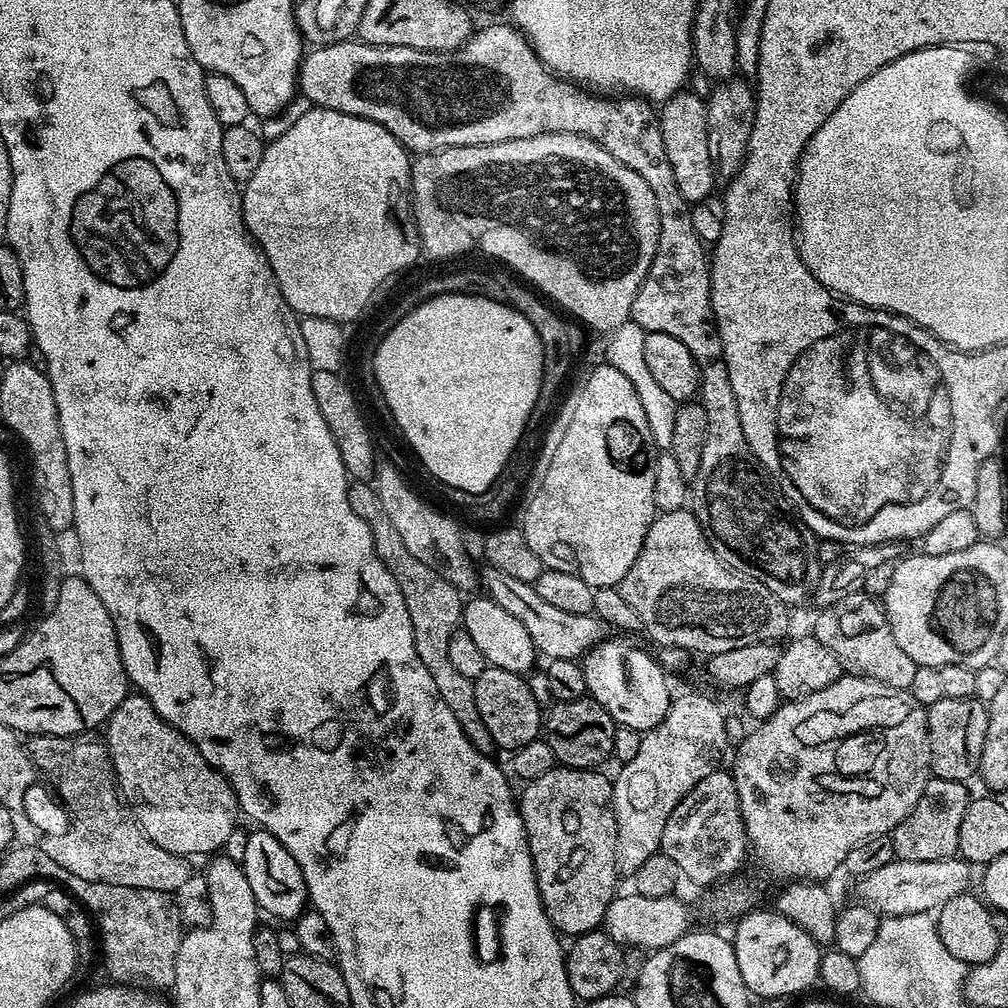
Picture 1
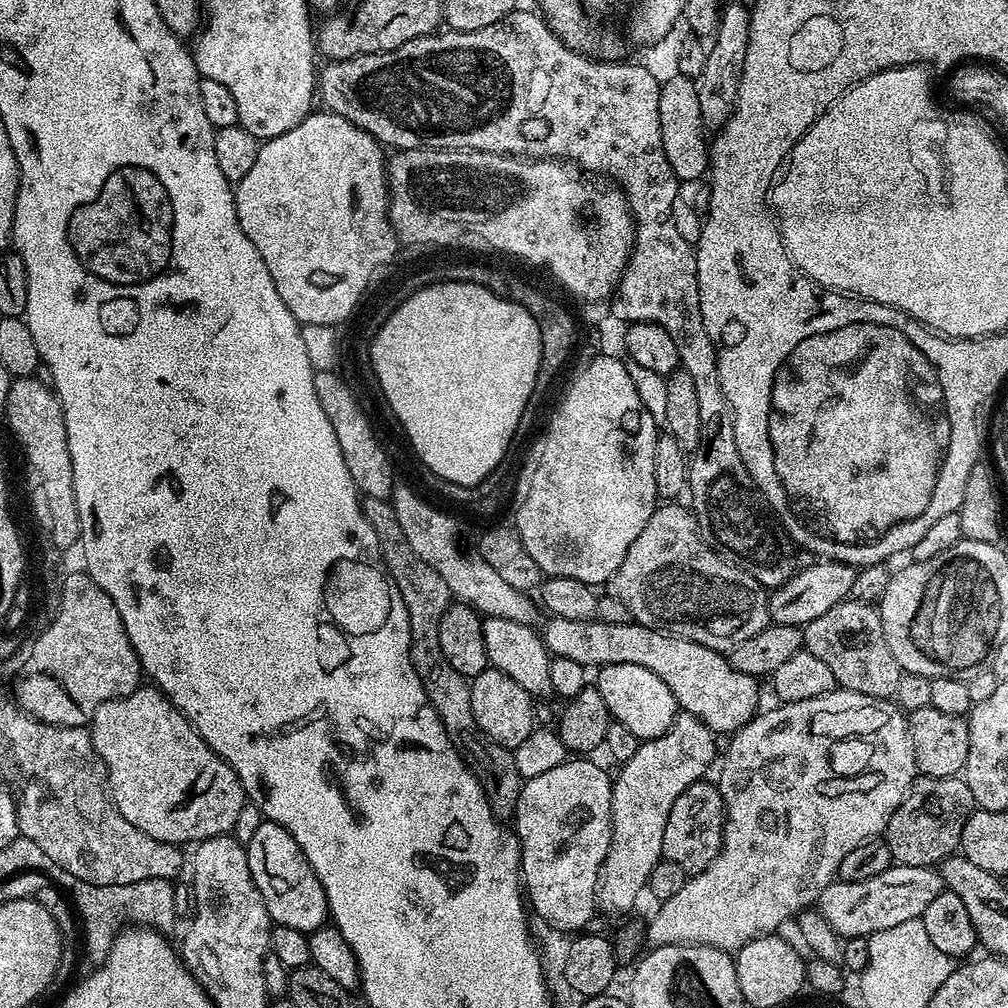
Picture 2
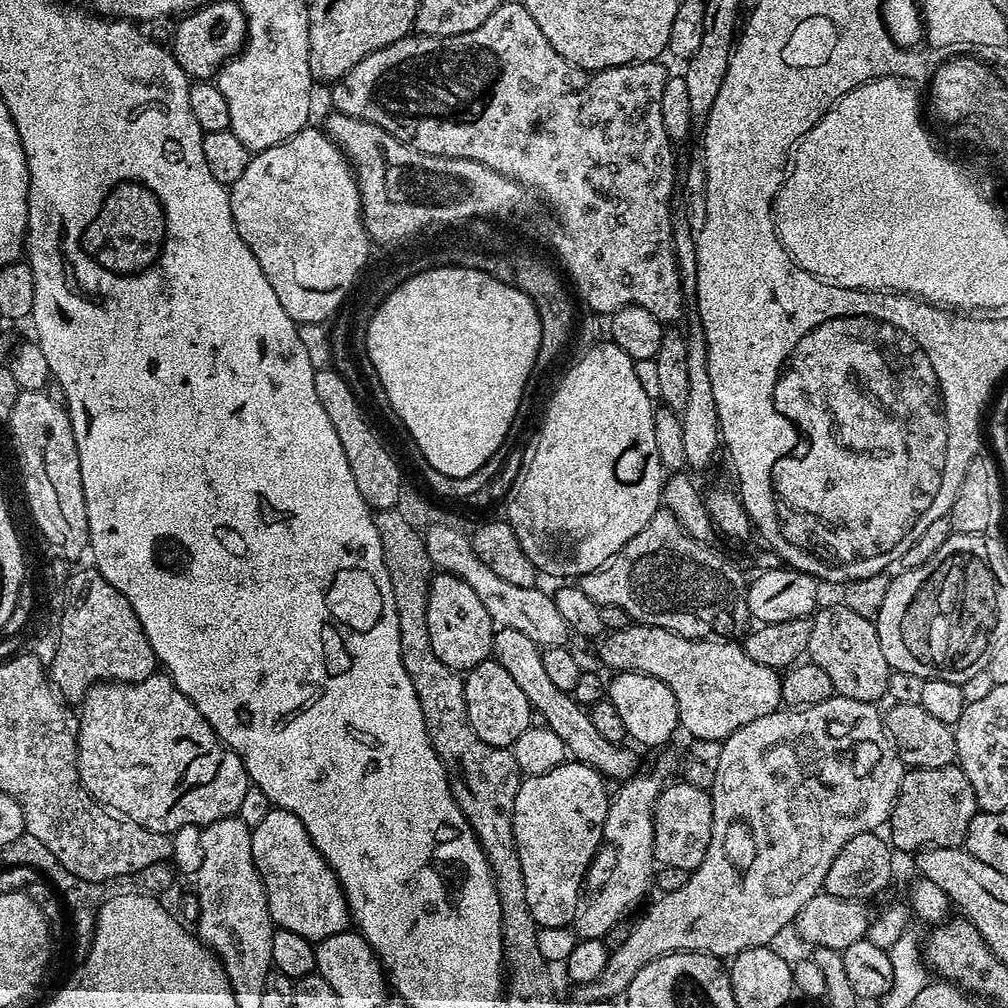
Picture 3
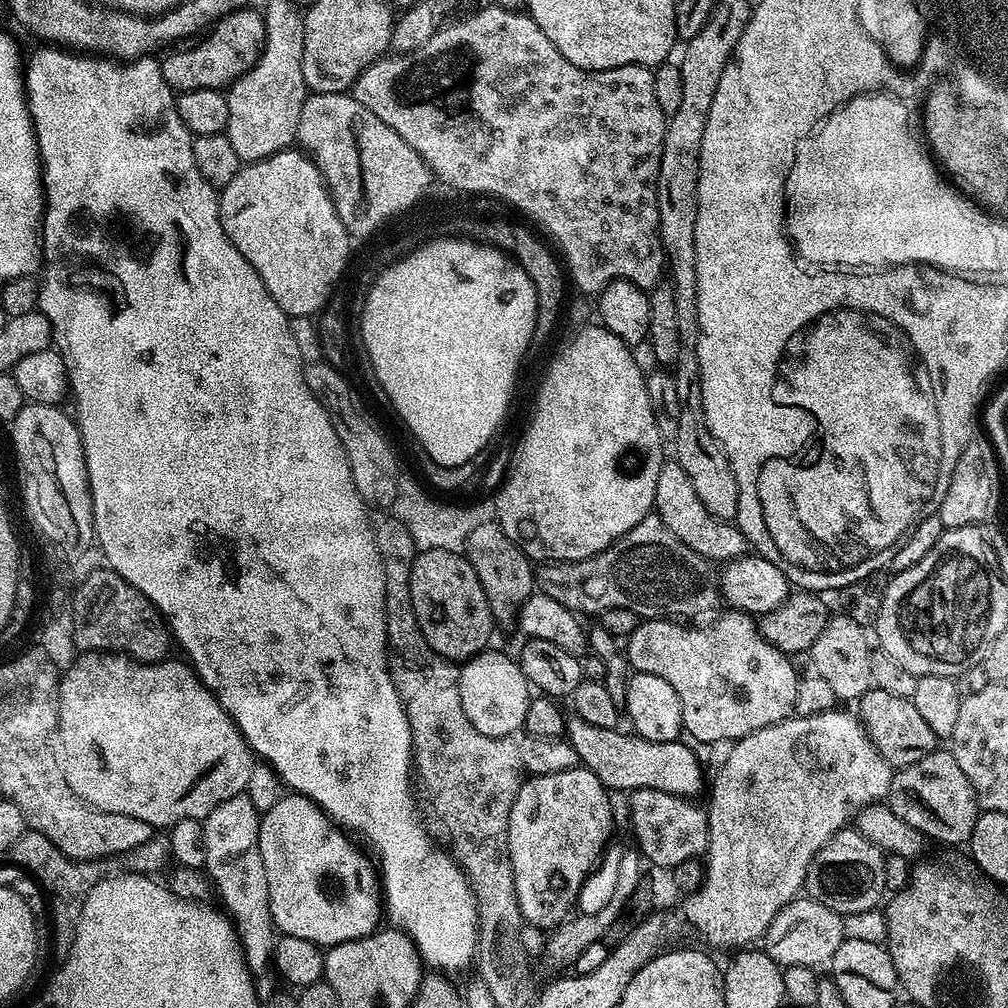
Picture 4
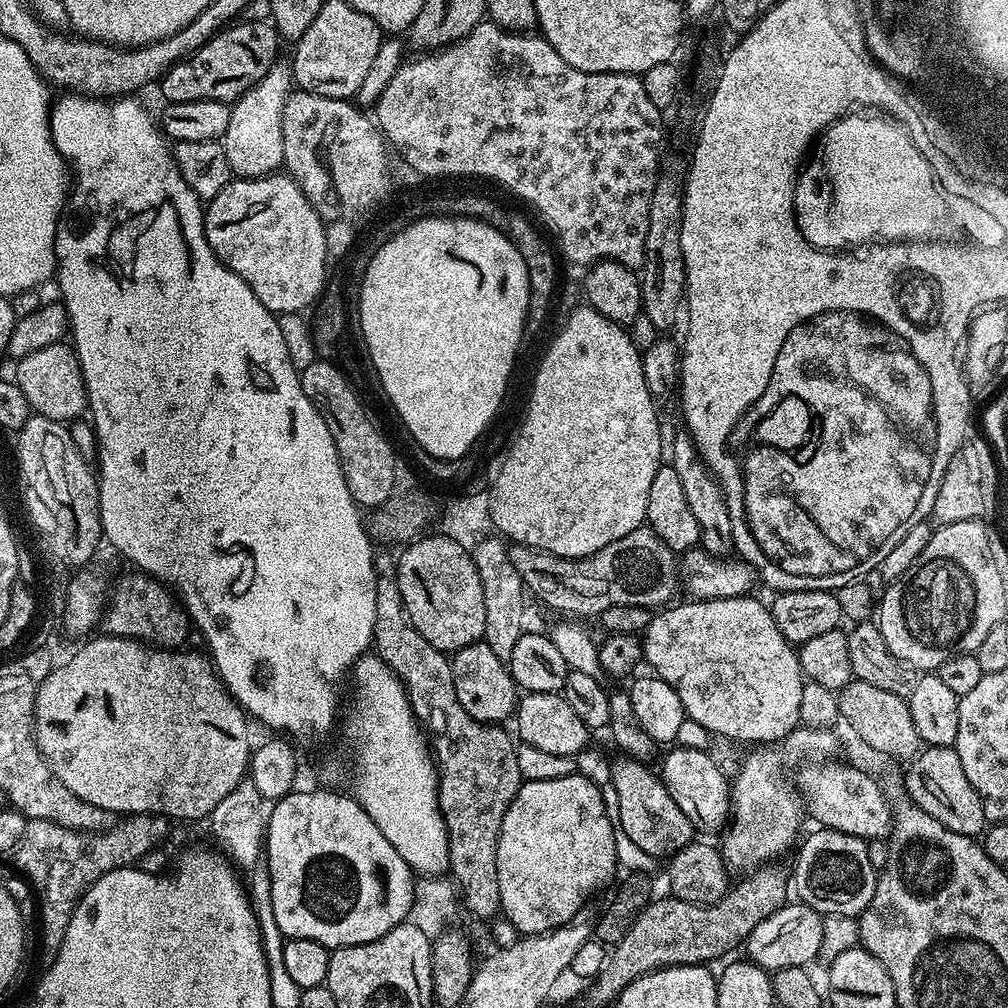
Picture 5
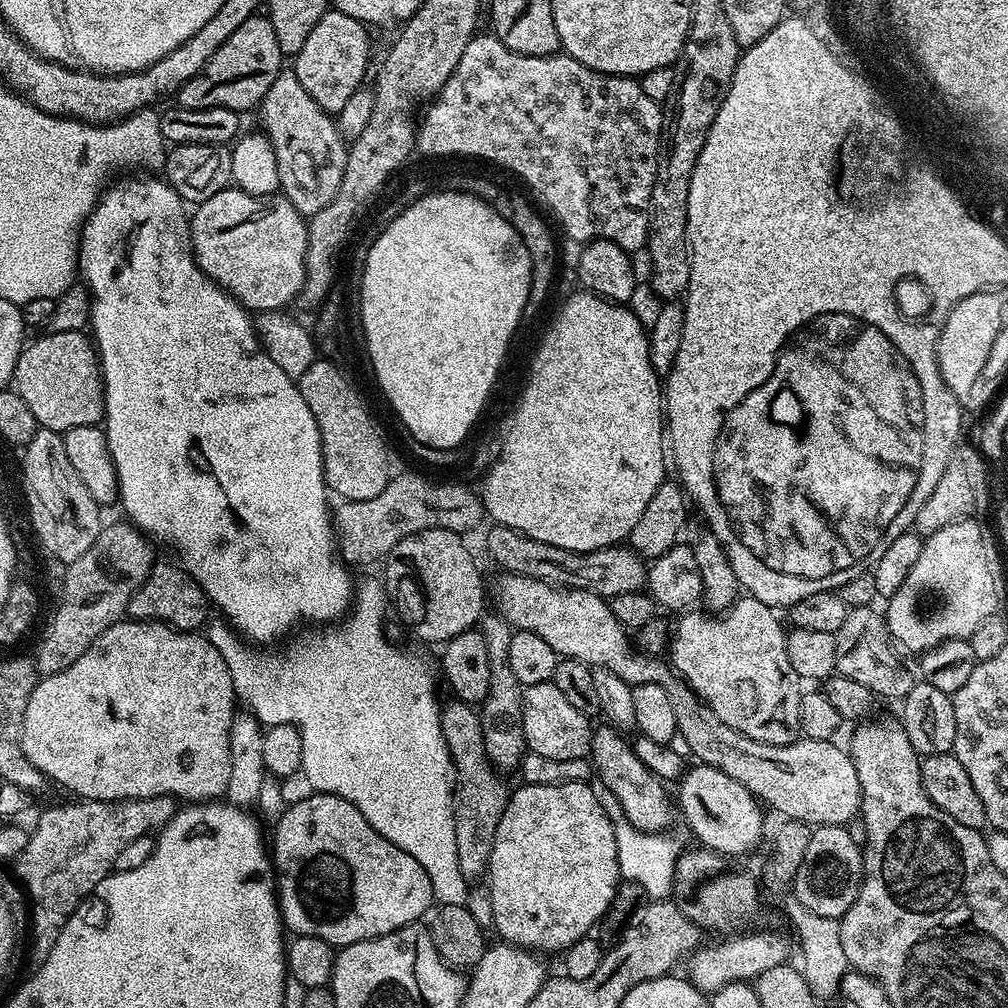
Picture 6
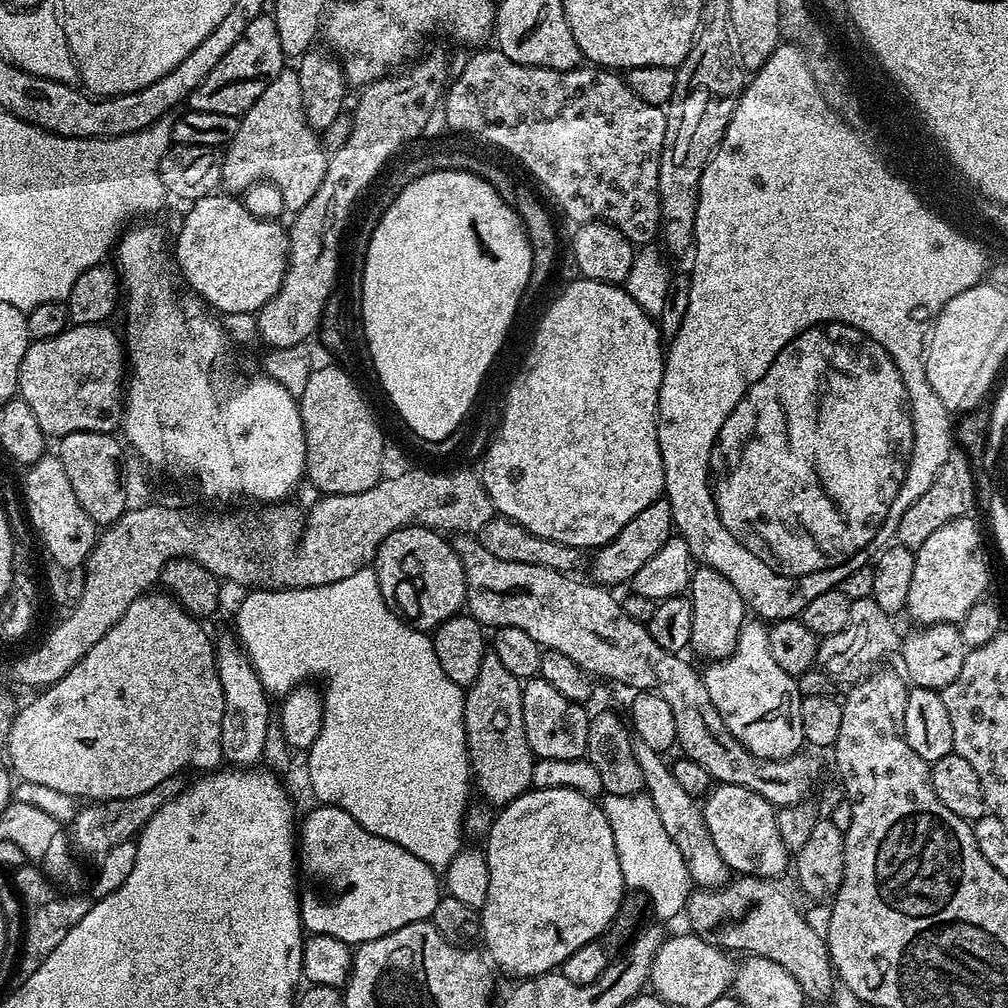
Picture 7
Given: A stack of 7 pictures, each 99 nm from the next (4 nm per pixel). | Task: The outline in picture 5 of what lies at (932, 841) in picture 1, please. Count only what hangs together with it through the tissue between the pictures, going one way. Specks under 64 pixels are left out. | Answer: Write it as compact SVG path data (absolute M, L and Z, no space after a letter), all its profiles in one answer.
M925 747L907 768L908 773L904 776L907 799L926 810L930 818L938 818L938 822L954 830L954 834L966 834L976 838L985 831L984 800L978 790L970 786L970 778L966 778L966 773L962 770L962 761L958 758L955 747Z

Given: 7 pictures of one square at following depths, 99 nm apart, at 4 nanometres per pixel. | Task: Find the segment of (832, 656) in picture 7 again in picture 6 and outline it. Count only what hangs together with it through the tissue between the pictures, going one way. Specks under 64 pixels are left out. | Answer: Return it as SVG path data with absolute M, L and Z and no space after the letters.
M875 607L849 608L846 614L846 622L835 632L836 637L836 672L846 678L854 678L854 682L866 686L877 697L885 696L888 700L903 701L906 694L918 682L917 677L900 661L901 653L894 647L894 641L888 634L888 622L883 615L875 612Z

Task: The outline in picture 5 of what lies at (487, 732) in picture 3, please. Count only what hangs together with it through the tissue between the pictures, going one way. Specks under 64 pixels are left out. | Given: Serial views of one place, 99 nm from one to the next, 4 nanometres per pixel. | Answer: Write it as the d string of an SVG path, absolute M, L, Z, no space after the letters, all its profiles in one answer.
M471 644L451 653L450 659L454 674L454 694L458 694L458 702L462 702L462 710L466 710L470 718L483 724L499 725L507 716L509 719L515 713L518 689L512 672L506 661L498 658L498 654L494 654L488 644Z

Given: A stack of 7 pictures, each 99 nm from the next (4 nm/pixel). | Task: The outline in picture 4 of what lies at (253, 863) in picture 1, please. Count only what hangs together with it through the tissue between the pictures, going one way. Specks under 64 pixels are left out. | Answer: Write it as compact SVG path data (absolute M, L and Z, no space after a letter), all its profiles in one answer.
M295 794L281 795L270 810L266 810L260 817L260 833L258 834L258 846L262 854L262 866L266 870L266 886L270 894L270 914L272 915L273 925L283 935L293 936L294 938L306 938L306 942L314 942L321 948L327 950L333 944L350 942L351 940L360 940L363 936L370 936L377 931L379 920L382 920L382 889L378 883L378 872L374 867L373 861L358 847L357 841L349 833L345 832L339 824L333 824L332 819L323 812L312 800L304 796Z

